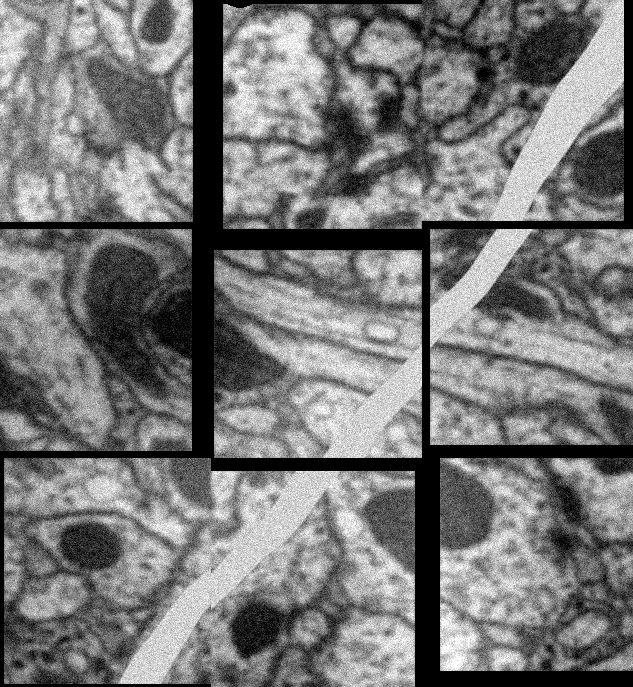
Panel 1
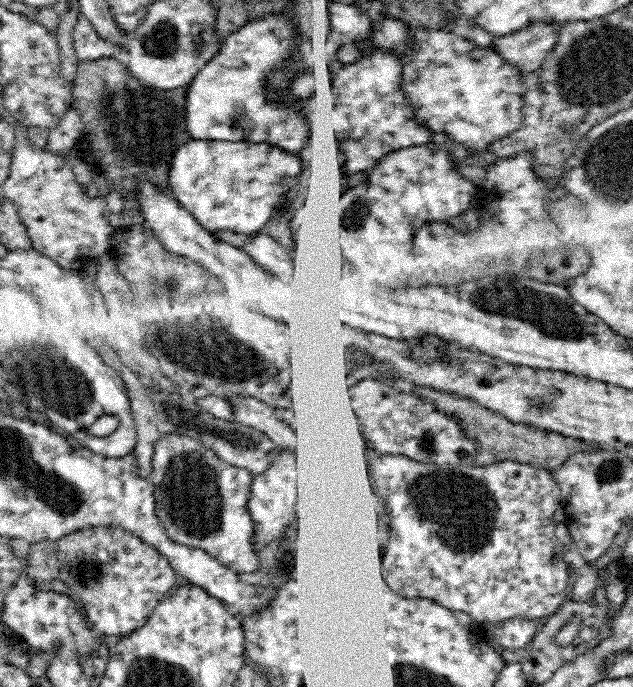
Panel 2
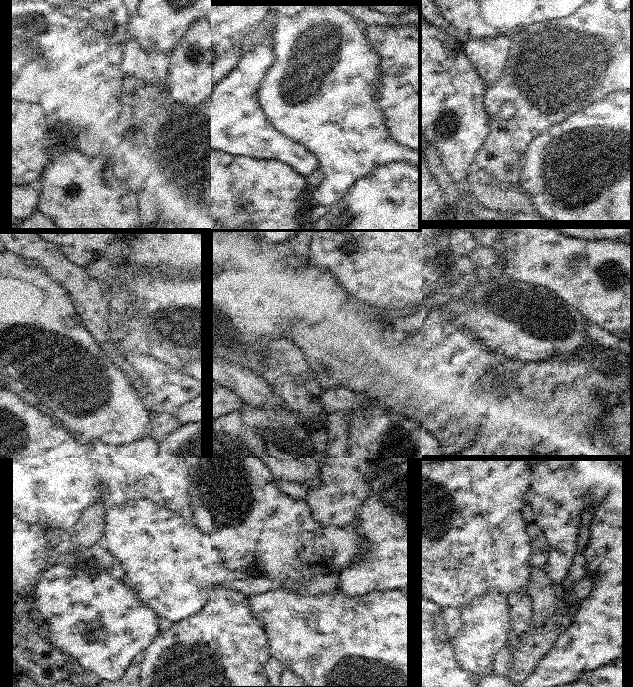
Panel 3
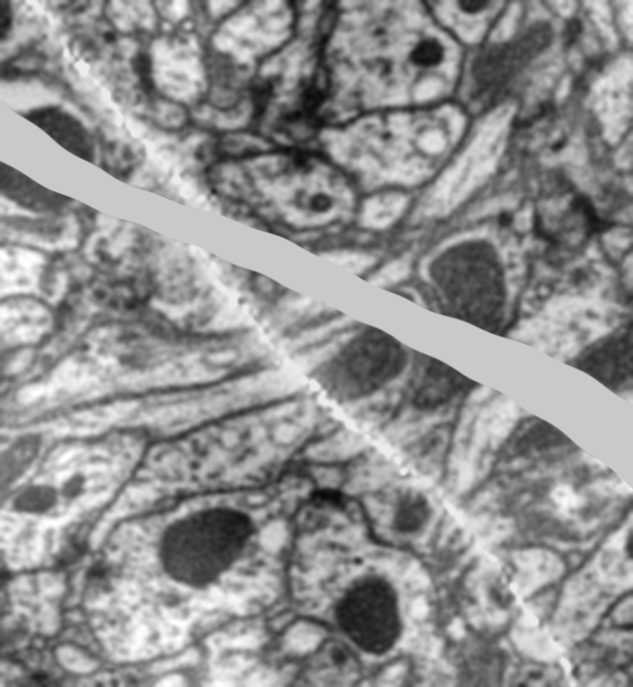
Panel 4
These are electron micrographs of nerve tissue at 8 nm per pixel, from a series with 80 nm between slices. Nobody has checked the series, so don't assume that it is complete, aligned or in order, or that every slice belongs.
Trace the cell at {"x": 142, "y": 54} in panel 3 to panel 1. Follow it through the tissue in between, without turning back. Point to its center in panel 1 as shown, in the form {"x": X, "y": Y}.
{"x": 82, "y": 32}

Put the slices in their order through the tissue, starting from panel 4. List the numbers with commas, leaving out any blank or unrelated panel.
4, 1, 2, 3

